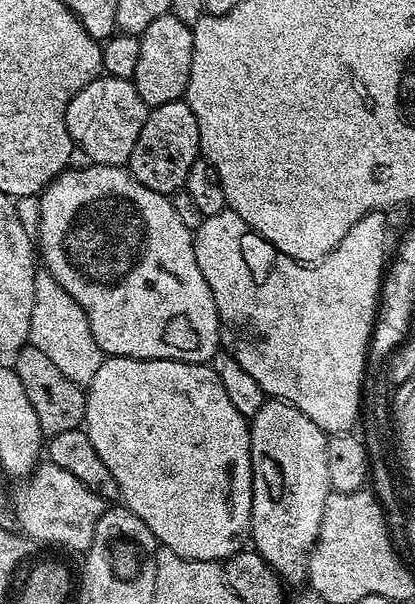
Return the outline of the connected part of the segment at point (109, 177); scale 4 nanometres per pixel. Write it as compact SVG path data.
M93 163L87 169L74 171L66 169L41 192L39 196L39 225L35 232L35 243L39 248L39 259L44 270L48 271L75 301L87 313L91 333L95 333L95 341L106 356L127 357L128 359L174 359L188 363L209 363L221 347L221 326L217 320L215 301L211 297L211 289L199 273L199 261L195 261L193 248L193 232L179 221L179 213L175 213L172 198L160 195L153 189L141 184L124 166L112 167L102 163Z

